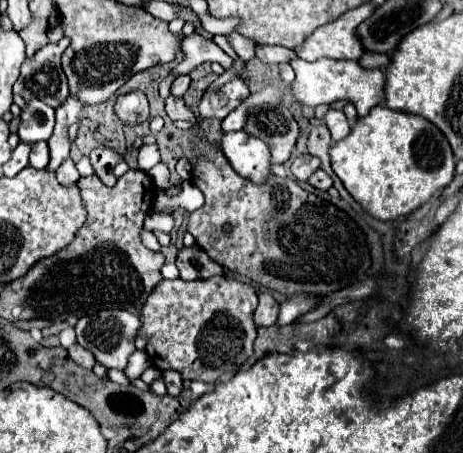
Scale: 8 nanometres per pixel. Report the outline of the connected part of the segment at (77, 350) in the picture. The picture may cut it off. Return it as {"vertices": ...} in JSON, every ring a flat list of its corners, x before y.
{"vertices":[[73,344,73,346,69,348,69,356,71,356,79,366,83,366,83,368,87,368,87,370,91,370,91,368,95,366,93,354,91,354,89,350,83,350,79,344]]}

